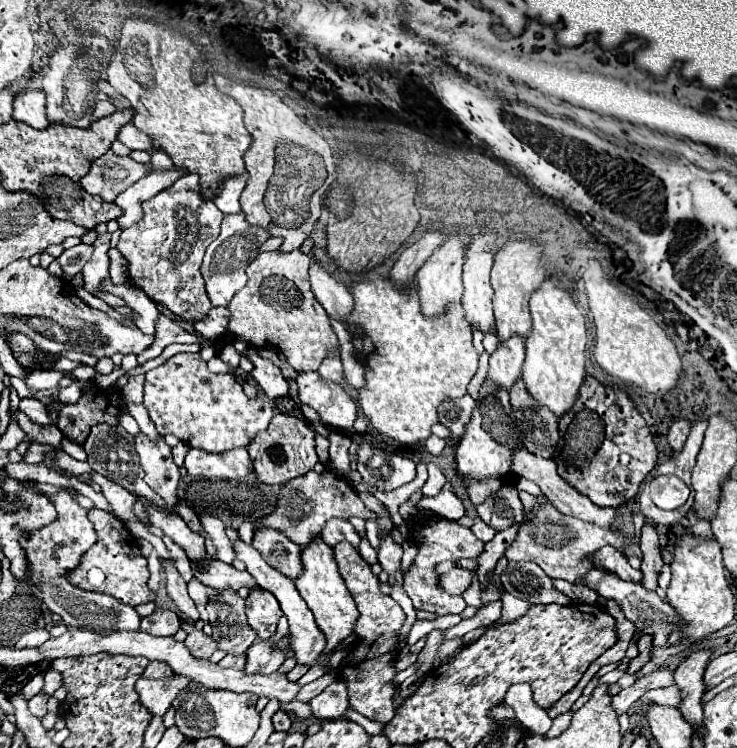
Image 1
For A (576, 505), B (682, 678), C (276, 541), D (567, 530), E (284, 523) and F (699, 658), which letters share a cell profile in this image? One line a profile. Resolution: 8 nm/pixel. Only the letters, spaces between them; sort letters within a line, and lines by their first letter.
A
B F
C
D
E

